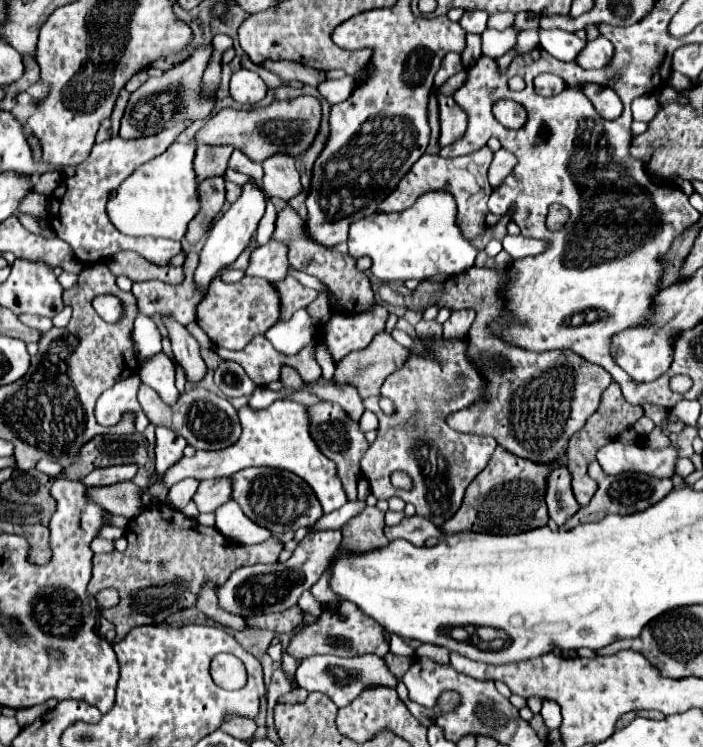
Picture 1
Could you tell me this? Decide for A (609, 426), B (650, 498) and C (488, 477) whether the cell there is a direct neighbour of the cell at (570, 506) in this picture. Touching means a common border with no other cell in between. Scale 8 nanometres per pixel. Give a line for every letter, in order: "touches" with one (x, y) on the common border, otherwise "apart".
A: touches (570, 484)
B: touches (570, 517)
C: touches (544, 493)

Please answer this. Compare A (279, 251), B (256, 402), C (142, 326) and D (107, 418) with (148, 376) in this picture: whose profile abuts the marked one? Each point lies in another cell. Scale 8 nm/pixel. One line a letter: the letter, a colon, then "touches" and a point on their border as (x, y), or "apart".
A: apart
B: apart
C: touches (152, 357)
D: touches (140, 377)

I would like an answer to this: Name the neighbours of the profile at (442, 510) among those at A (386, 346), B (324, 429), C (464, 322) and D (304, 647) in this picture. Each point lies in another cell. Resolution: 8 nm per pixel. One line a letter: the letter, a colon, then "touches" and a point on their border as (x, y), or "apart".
A: touches (386, 377)
B: touches (362, 457)
C: touches (454, 337)
D: apart

